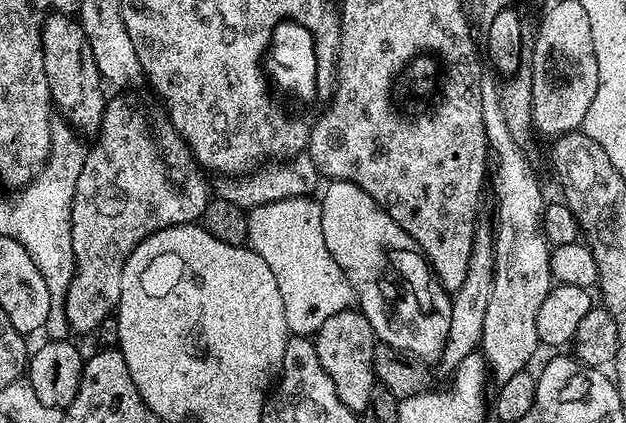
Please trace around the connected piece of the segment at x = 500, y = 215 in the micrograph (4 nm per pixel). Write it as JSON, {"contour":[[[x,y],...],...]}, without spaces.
{"contour":[[[483,76],[482,118],[489,152],[494,153],[494,278],[492,295],[488,295],[488,311],[484,311],[484,331],[480,352],[486,361],[488,377],[495,386],[503,385],[512,375],[527,368],[530,356],[540,349],[536,335],[536,311],[544,295],[552,288],[551,248],[542,231],[542,189],[522,154],[523,146],[508,131],[504,111],[500,107],[498,85]]]}

